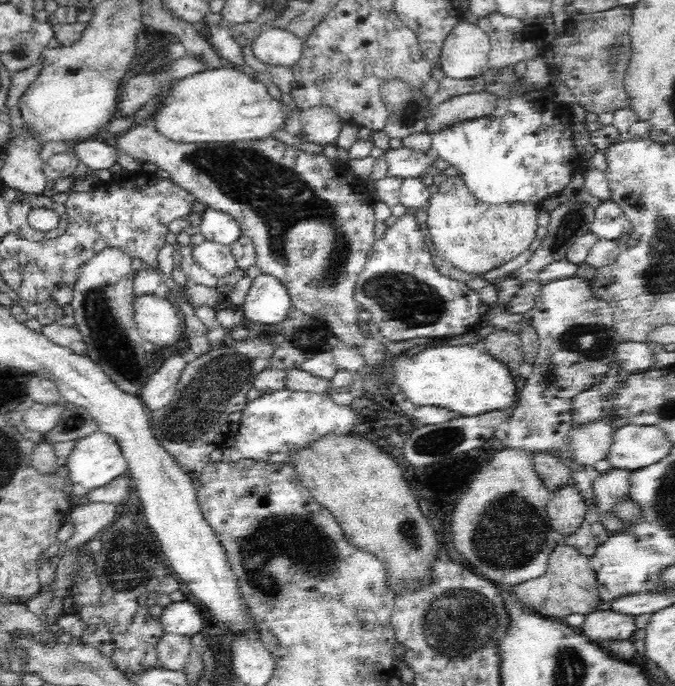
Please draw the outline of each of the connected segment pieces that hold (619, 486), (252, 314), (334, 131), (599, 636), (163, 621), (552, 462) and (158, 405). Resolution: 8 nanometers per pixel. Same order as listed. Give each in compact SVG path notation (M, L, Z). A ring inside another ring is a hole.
M612 468L606 473L600 475L593 481L594 498L590 507L587 508L584 521L591 526L600 520L604 512L613 512L611 510L614 504L622 499L629 498L629 478L630 470Z
M260 274L252 285L242 305L244 317L260 325L280 324L288 318L292 300L279 280Z
M329 104L316 105L298 112L304 136L301 142L314 142L319 145L331 144L340 136L344 119Z
M612 609L585 615L583 624L578 628L590 642L598 646L610 644L614 640L633 639L635 630L633 616L618 614Z
M190 601L171 602L157 619L162 633L191 637L204 628L203 613Z
M534 451L534 467L550 492L558 492L558 490L574 484L572 470L566 464L562 464L558 458L545 452Z
M172 354L143 384L138 397L149 412L164 408L172 402L176 386L188 364L184 354Z

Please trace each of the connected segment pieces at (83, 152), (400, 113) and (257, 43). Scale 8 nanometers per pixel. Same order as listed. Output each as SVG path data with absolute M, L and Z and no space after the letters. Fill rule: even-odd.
M88 139L71 143L74 154L78 157L81 167L93 171L108 169L117 163L114 147L98 139Z
M389 76L379 86L381 103L387 108L389 117L384 134L389 138L406 138L410 134L424 132L426 116L430 112L430 98L422 87L408 83L404 77Z
M264 25L264 30L256 39L252 41L251 48L256 58L271 66L292 66L296 64L302 56L304 43L302 39L289 32L286 28L269 28Z

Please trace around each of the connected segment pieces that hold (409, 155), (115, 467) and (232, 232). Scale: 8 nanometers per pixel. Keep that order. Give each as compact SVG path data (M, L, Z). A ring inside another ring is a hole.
M402 146L388 150L384 158L388 166L386 176L402 179L422 177L430 166L439 163L431 148L422 152Z
M100 430L77 441L68 457L67 467L73 485L72 499L86 497L88 492L102 488L106 484L110 484L112 480L116 480L118 476L124 476L124 472L129 472L128 463L123 457L116 439Z
M208 208L201 218L197 227L208 241L231 246L243 236L241 225L230 214Z

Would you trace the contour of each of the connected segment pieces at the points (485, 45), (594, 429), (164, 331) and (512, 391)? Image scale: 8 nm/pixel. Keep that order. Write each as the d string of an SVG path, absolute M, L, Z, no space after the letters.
M460 15L454 29L443 42L439 62L445 76L456 80L484 74L490 62L489 35Z
M604 421L592 422L588 426L575 426L570 436L570 447L574 461L592 466L606 459L614 440L614 429Z
M134 297L134 316L142 338L156 346L172 346L184 338L183 321L169 300Z
M438 342L434 348L425 348L410 358L391 356L388 366L389 370L382 376L402 389L416 406L437 406L455 412L458 417L472 418L490 411L506 411L516 404L516 394L519 390L516 388L512 371L508 369L508 365L495 360L480 346L446 346Z

